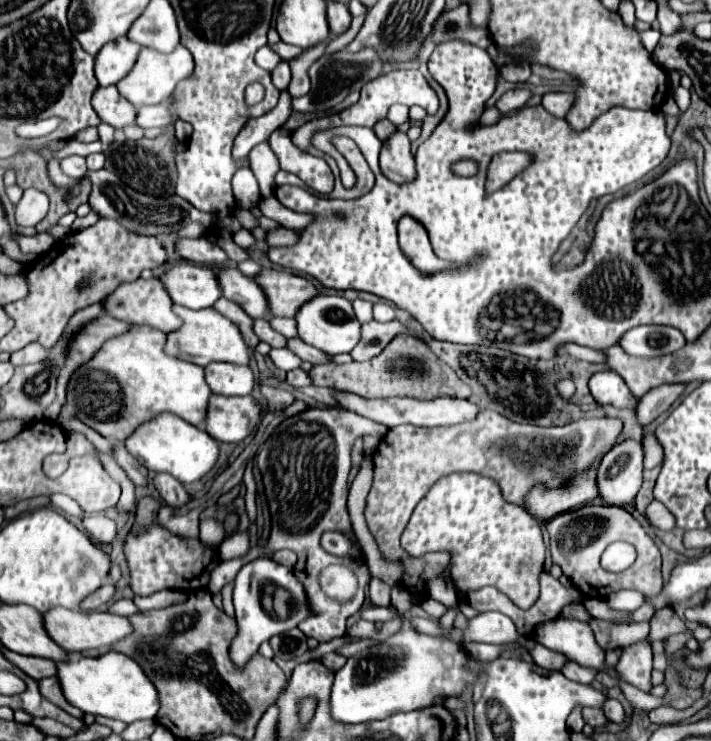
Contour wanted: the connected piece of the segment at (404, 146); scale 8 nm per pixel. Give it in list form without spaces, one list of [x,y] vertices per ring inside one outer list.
[[[396,131],[382,145],[379,165],[382,173],[394,183],[410,183],[416,179],[416,161],[410,153],[410,139],[406,133]]]

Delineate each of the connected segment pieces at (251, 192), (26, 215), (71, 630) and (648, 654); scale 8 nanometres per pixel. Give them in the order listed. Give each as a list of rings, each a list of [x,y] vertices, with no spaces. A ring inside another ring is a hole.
[[[250,169],[236,171],[236,175],[232,179],[232,191],[234,191],[238,207],[242,207],[242,209],[252,209],[260,201],[260,189],[258,189],[256,177],[252,175]]]
[[[26,189],[24,197],[16,205],[16,223],[18,225],[38,225],[48,213],[48,195],[38,189]]]
[[[52,609],[48,615],[44,615],[44,625],[48,627],[48,635],[52,635],[52,639],[56,639],[56,643],[60,643],[60,647],[64,647],[66,651],[84,651],[84,649],[98,649],[100,653],[112,651],[114,643],[122,641],[124,637],[128,637],[134,629],[130,625],[128,617],[122,615],[114,615],[114,613],[104,613],[104,611],[92,611],[92,613],[84,613],[84,611],[68,611],[68,609]]]
[[[638,641],[630,647],[624,647],[616,669],[620,671],[622,679],[628,679],[628,683],[636,685],[642,691],[652,691],[652,649],[646,641]]]

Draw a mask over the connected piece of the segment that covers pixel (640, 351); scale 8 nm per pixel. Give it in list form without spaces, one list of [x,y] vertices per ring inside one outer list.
[[[642,325],[636,329],[630,329],[622,339],[620,347],[628,351],[632,357],[652,359],[670,355],[686,345],[684,335],[678,329],[664,327],[664,325]]]

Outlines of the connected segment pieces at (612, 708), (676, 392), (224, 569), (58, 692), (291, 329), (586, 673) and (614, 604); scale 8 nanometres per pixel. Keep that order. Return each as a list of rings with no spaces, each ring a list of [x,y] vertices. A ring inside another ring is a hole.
[[[608,699],[608,703],[604,703],[604,713],[612,723],[624,723],[624,719],[626,719],[622,703],[616,699]]]
[[[664,385],[648,391],[648,395],[644,395],[638,401],[636,423],[640,427],[650,425],[660,413],[664,413],[680,397],[682,391],[684,391],[684,385]]]
[[[306,409],[294,417],[284,419],[268,437],[268,441],[262,445],[260,453],[256,455],[258,469],[262,473],[264,493],[268,499],[270,515],[272,515],[272,529],[266,543],[260,547],[252,547],[244,557],[236,557],[230,561],[220,561],[218,567],[212,571],[208,589],[210,593],[220,593],[220,589],[236,577],[236,573],[250,563],[252,559],[268,557],[270,553],[278,549],[290,549],[298,553],[298,563],[294,565],[296,579],[304,585],[304,591],[308,595],[308,605],[312,609],[310,617],[306,617],[298,629],[302,629],[308,637],[322,641],[330,641],[334,637],[340,637],[346,633],[346,621],[350,615],[362,609],[364,603],[364,589],[370,581],[370,571],[366,563],[358,563],[352,557],[336,557],[322,549],[320,537],[326,531],[340,531],[350,541],[356,541],[356,535],[352,531],[350,515],[348,515],[348,475],[352,469],[352,445],[358,437],[372,435],[381,439],[388,431],[388,427],[380,425],[372,419],[366,419],[358,413],[346,411],[346,409]],[[342,563],[348,565],[360,579],[360,591],[354,599],[346,603],[338,603],[328,599],[320,585],[318,585],[318,573],[322,567]]]
[[[58,677],[40,679],[38,683],[40,683],[40,693],[42,693],[48,701],[52,701],[54,705],[58,705],[58,707],[60,707],[60,709],[64,709],[64,711],[76,711],[76,717],[82,717],[82,711],[80,711],[80,709],[76,709],[74,705],[70,705],[70,703],[66,701],[66,697],[62,695],[62,687],[60,687]]]
[[[272,317],[270,319],[272,327],[276,331],[280,331],[284,337],[292,339],[292,337],[298,337],[298,331],[296,331],[296,321],[294,319],[284,319],[284,317]]]
[[[568,661],[568,665],[562,667],[562,673],[568,677],[568,679],[574,679],[574,681],[580,681],[580,683],[592,683],[594,675],[598,673],[596,669],[588,669],[588,667],[582,667],[578,663],[572,663]]]
[[[616,591],[606,597],[606,603],[616,611],[634,611],[644,603],[644,597],[638,591]]]

